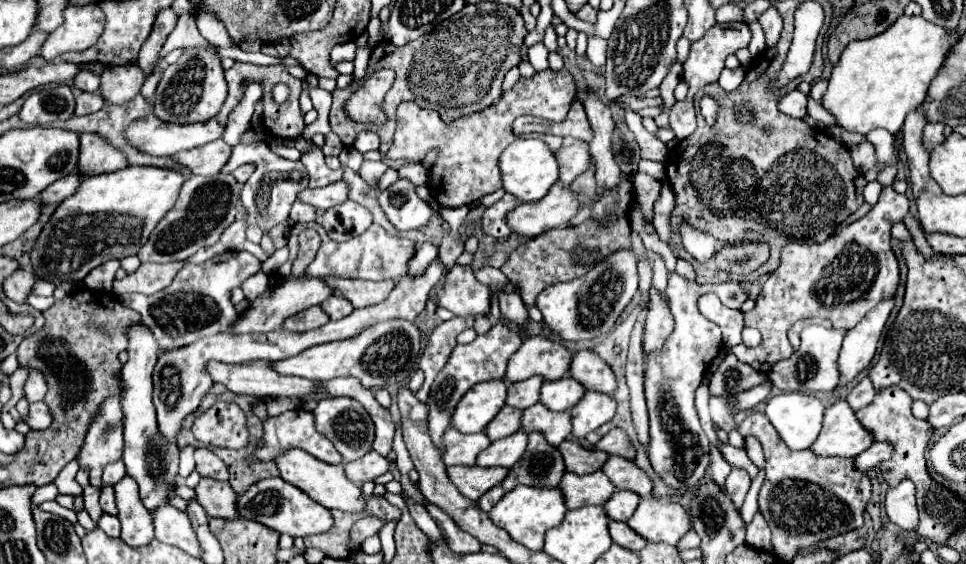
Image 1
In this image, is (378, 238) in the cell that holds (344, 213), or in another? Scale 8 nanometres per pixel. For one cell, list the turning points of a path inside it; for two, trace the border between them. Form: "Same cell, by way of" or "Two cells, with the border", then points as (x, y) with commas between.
Two cells, with the border (319, 221), (326, 230), (326, 233), (337, 242), (355, 239), (358, 235), (362, 235), (364, 231), (367, 231), (373, 222)

